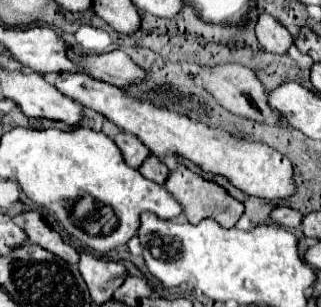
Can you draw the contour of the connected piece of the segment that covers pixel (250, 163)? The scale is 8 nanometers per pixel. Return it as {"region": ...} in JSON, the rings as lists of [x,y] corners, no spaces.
{"region":[[[82,71],[56,73],[54,87],[60,93],[64,93],[66,97],[80,103],[82,107],[102,113],[106,119],[110,119],[120,129],[134,133],[156,157],[164,157],[166,153],[176,153],[178,157],[200,165],[204,171],[224,175],[238,189],[242,189],[244,193],[254,195],[254,197],[284,199],[284,197],[292,195],[292,191],[294,191],[292,163],[284,155],[280,155],[278,151],[274,151],[272,147],[268,147],[264,143],[236,139],[222,129],[214,129],[204,123],[192,121],[186,115],[178,115],[174,111],[154,107],[148,101],[126,97],[118,87],[98,81],[98,79],[92,79],[90,75],[86,75]]]}

